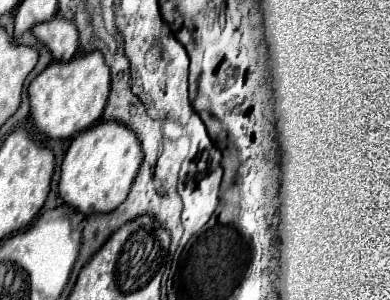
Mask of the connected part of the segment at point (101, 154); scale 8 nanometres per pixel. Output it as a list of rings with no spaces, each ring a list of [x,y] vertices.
[[[100,120],[72,138],[62,162],[58,194],[68,206],[82,214],[112,212],[128,196],[140,164],[142,148],[134,130],[122,122]]]

